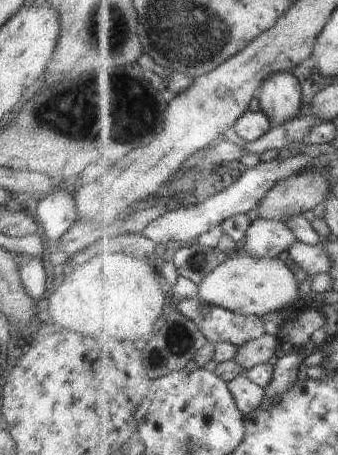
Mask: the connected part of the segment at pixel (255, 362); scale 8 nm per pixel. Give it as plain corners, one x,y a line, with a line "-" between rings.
267,334
259,339
251,340
240,348
237,361
246,369
256,368
258,365
268,363
281,346
279,335

